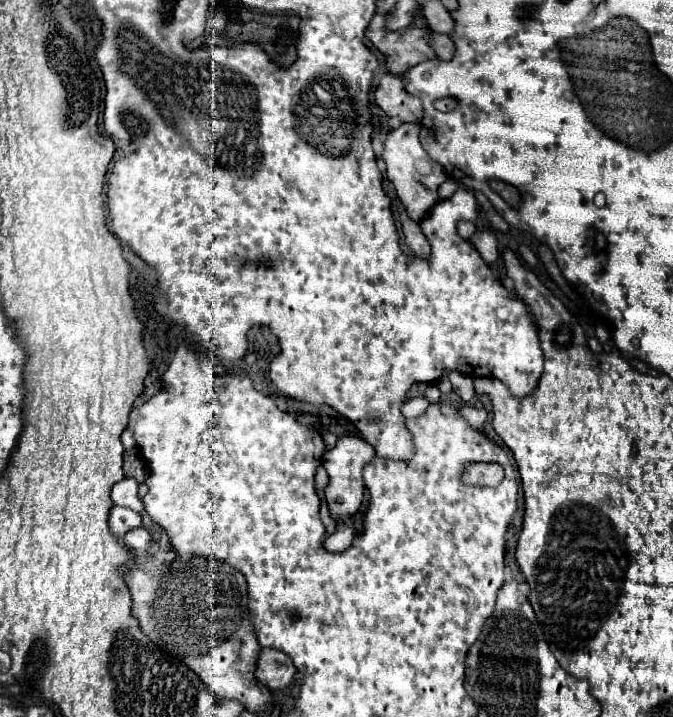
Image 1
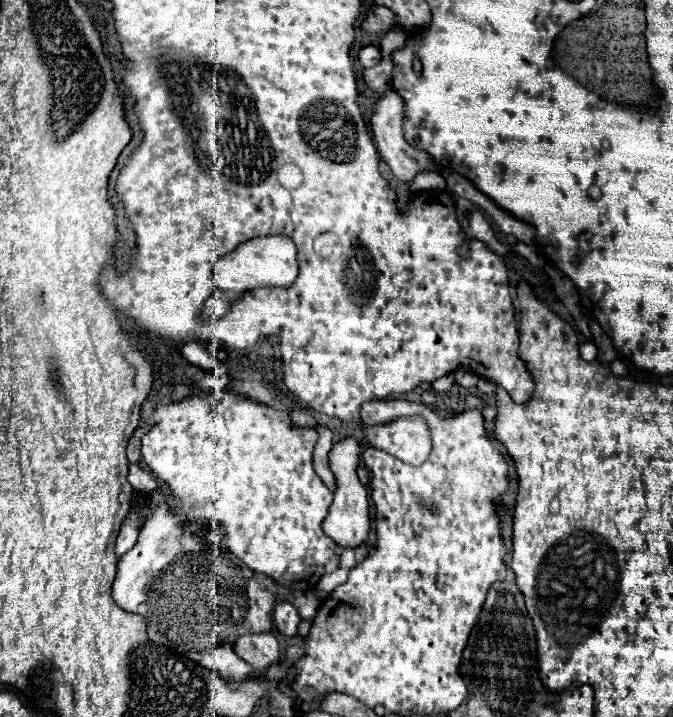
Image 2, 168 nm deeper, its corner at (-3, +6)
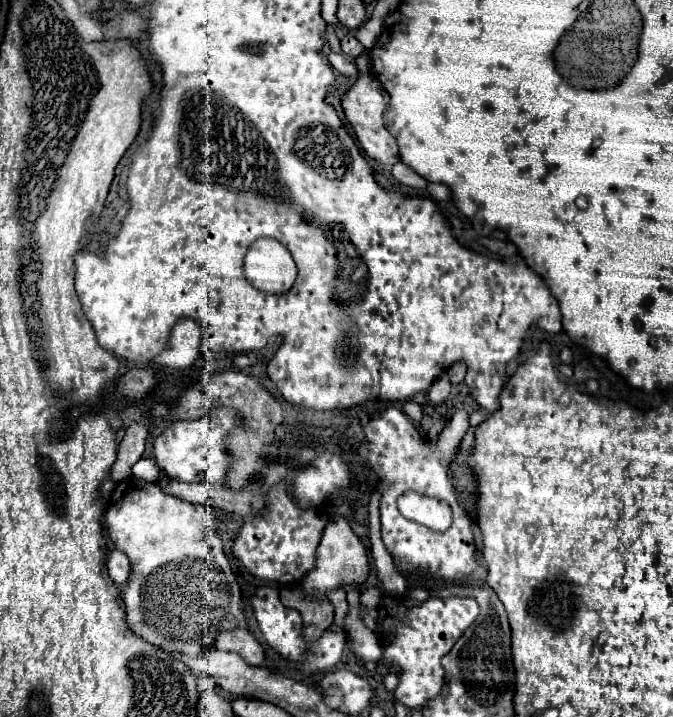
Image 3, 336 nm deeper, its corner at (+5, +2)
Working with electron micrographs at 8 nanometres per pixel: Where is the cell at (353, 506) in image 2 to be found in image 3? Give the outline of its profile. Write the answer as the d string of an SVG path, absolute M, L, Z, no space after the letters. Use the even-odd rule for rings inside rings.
M338 516L332 518L322 534L322 540L318 544L316 550L316 566L314 570L302 580L302 588L304 592L312 592L312 596L326 596L328 590L344 586L344 584L364 584L368 580L368 556L366 550L362 546L362 542L358 540L358 536L352 532L350 524L346 522L346 518Z

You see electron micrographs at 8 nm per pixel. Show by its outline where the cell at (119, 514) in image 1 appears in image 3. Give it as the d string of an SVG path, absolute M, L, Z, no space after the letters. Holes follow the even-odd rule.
M120 550L108 552L106 568L108 568L110 578L112 578L120 588L124 588L124 584L128 584L130 564L128 564L128 556L124 556L124 552L120 552Z

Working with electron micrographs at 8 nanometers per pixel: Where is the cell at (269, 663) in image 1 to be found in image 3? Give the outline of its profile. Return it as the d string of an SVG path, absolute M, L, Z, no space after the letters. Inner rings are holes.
M236 626L232 630L222 630L214 636L214 640L216 640L216 648L240 654L250 666L260 666L262 660L264 660L262 646L248 632L248 628Z

